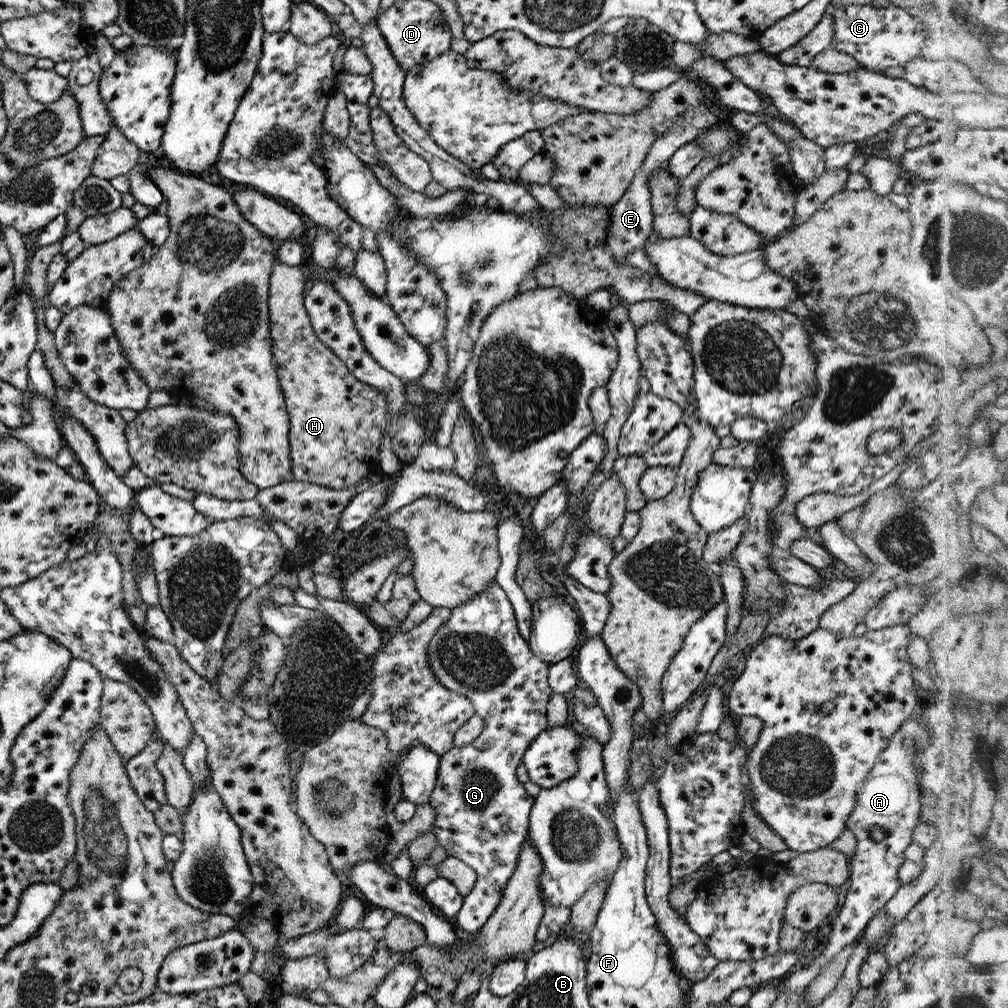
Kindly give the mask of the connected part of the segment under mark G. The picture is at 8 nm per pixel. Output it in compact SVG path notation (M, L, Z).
M495 579L478 595L450 609L447 622L429 641L427 658L439 684L451 692L465 695L484 724L473 742L440 755L435 786L428 800L435 813L430 832L435 835L437 846L443 846L447 856L464 862L476 874L474 885L462 897L462 905L454 916L455 924L472 935L477 934L493 914L503 887L517 866L522 843L526 840L528 814L534 797L530 797L523 784L516 780L515 768L520 765L529 743L547 728L545 708L552 693L547 680L549 664L535 656L526 640L519 636L512 606Z

